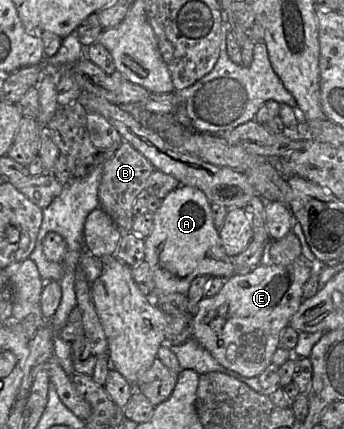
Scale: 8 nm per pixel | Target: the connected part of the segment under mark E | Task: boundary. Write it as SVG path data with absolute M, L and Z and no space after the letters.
M302 256L287 266L278 265L262 265L245 274L235 274L225 281L222 289L213 297L203 298L199 304L197 313L192 318L192 337L197 340L205 349L207 349L214 359L223 367L235 371L244 377L258 377L271 363L275 351L279 347L279 339L282 331L289 326L289 320L298 310L302 302L303 286L307 282L311 274L311 262L303 259Z

